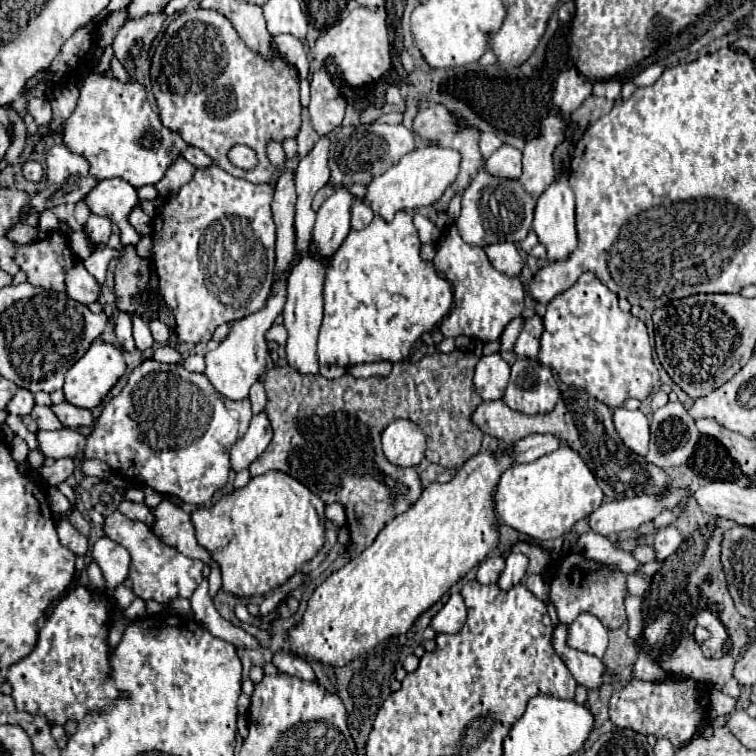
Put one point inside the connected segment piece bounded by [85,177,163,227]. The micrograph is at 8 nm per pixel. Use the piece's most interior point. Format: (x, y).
(114, 198)

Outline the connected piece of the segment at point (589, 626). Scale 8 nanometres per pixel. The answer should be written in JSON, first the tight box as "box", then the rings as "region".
{"box":[567,613,607,657],"region":[[[581,613],[567,625],[567,645],[577,651],[603,657],[607,649],[607,629],[595,615]]]}

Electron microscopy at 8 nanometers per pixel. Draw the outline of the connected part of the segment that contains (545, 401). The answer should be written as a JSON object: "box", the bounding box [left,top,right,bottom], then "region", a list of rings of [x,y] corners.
{"box":[503,357,559,415],"region":[[[519,357],[511,365],[511,379],[503,393],[503,403],[525,415],[551,413],[559,399],[559,385],[553,371],[537,359]]]}

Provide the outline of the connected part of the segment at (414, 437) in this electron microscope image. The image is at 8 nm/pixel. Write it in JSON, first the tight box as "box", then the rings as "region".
{"box":[383,419,425,467],"region":[[[395,419],[383,431],[385,457],[399,467],[415,467],[425,457],[423,431],[407,419]]]}

